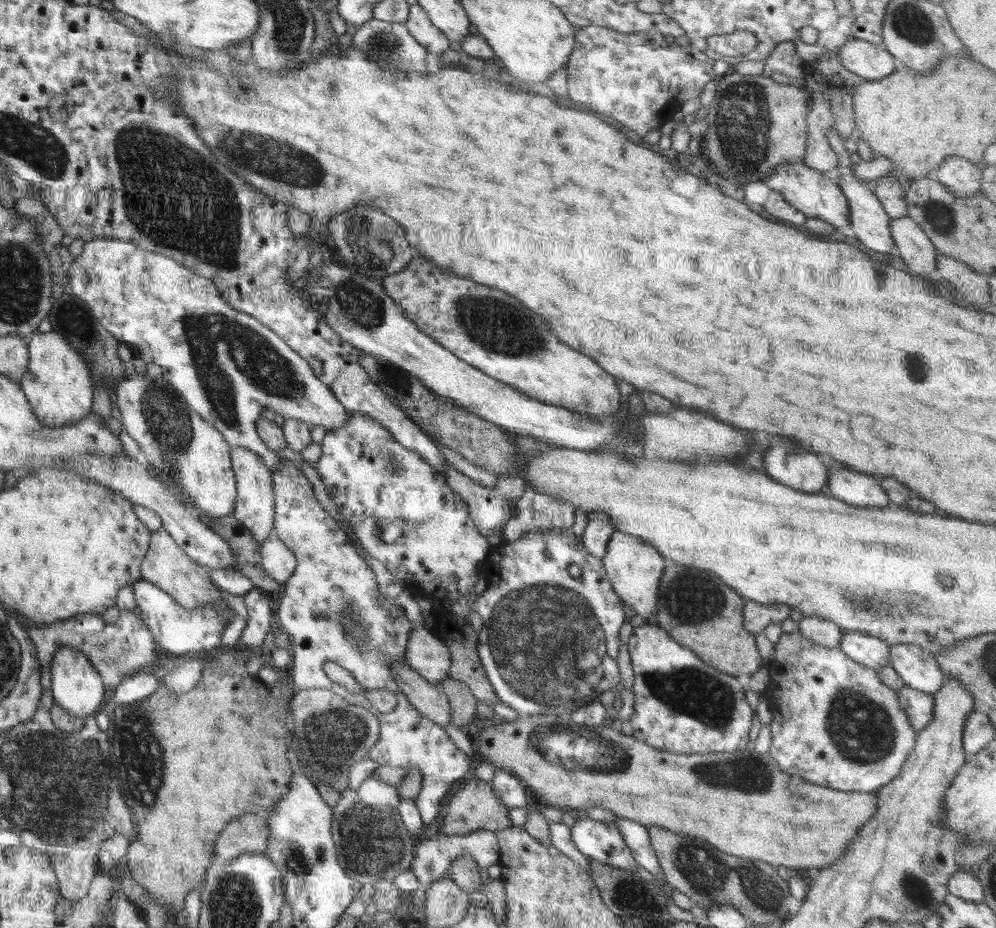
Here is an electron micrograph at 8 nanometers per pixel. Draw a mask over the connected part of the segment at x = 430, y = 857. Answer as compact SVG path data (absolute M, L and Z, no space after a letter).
M476 830L470 834L443 836L440 835L434 840L430 837L423 837L415 840L415 855L411 862L411 870L418 878L419 893L423 893L435 880L448 876L448 868L451 862L462 855L470 855L478 866L487 868L497 864L500 858L500 847L495 831Z

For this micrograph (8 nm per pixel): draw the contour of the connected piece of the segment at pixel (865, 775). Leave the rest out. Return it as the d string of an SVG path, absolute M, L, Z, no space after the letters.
M800 632L782 633L773 648L774 660L769 668L769 683L762 693L766 697L770 711L772 712L772 719L769 724L772 742L770 743L768 753L778 763L778 766L784 772L793 776L799 776L812 784L842 792L872 792L887 785L888 782L894 779L895 776L899 774L906 757L914 748L917 736L917 732L910 726L907 714L904 714L904 711L902 711L900 705L898 705L895 690L886 686L883 681L880 680L877 671L873 668L857 663L847 654L844 654L838 647L830 648L813 643Z

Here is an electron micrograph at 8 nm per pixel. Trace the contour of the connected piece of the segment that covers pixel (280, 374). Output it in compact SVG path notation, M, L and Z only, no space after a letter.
M113 238L96 239L87 242L83 246L82 253L74 257L71 269L69 270L69 279L72 285L72 294L85 302L94 318L112 336L115 336L120 342L130 343L135 353L139 353L147 363L154 362L154 364L158 364L162 369L163 379L167 380L178 392L181 392L186 404L193 411L196 411L205 421L212 424L212 427L216 428L217 432L222 434L224 442L228 443L230 448L246 448L246 450L258 454L260 460L266 464L271 473L276 472L280 468L283 460L280 460L276 456L276 451L268 449L260 439L260 436L258 436L255 422L260 417L260 414L262 414L262 410L272 410L275 413L281 414L286 419L298 419L302 422L310 423L312 428L321 426L326 432L342 428L342 425L348 420L349 411L338 402L330 387L320 382L317 376L314 376L314 371L310 368L310 365L297 352L294 352L275 332L264 326L257 318L230 308L222 297L222 289L218 289L210 279L192 272L189 268L176 262L174 259L157 252L149 251L148 249L140 248L139 245L134 244L132 241Z

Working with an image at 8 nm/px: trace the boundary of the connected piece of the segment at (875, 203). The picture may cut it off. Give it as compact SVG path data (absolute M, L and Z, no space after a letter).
M834 127L827 132L827 139L830 148L839 156L838 166L836 167L836 170L838 170L837 184L848 199L850 211L849 226L864 246L879 253L893 255L895 253L895 244L889 229L891 217L885 213L882 203L877 199L877 196L866 187L864 182L856 178L853 171L854 164L850 161L849 152L844 147L844 142Z

